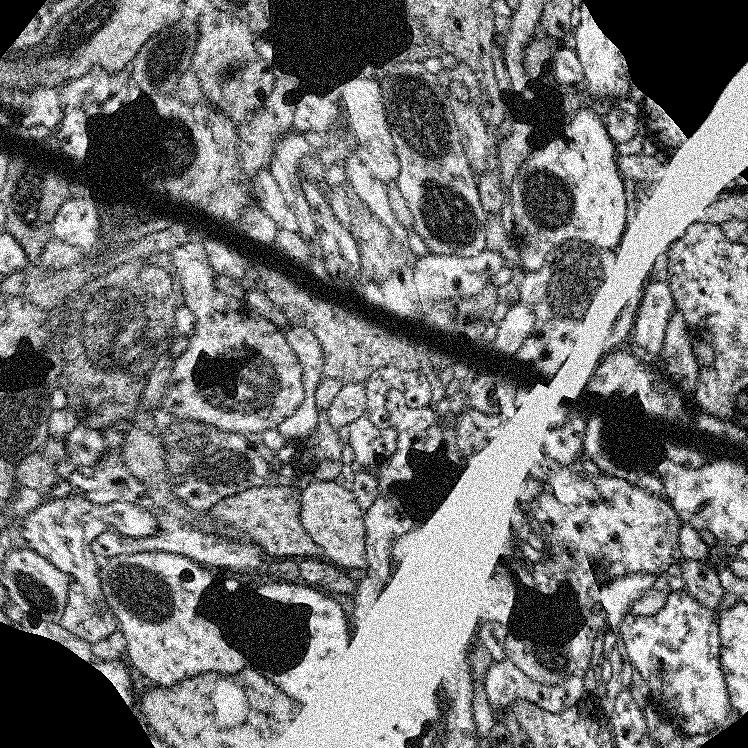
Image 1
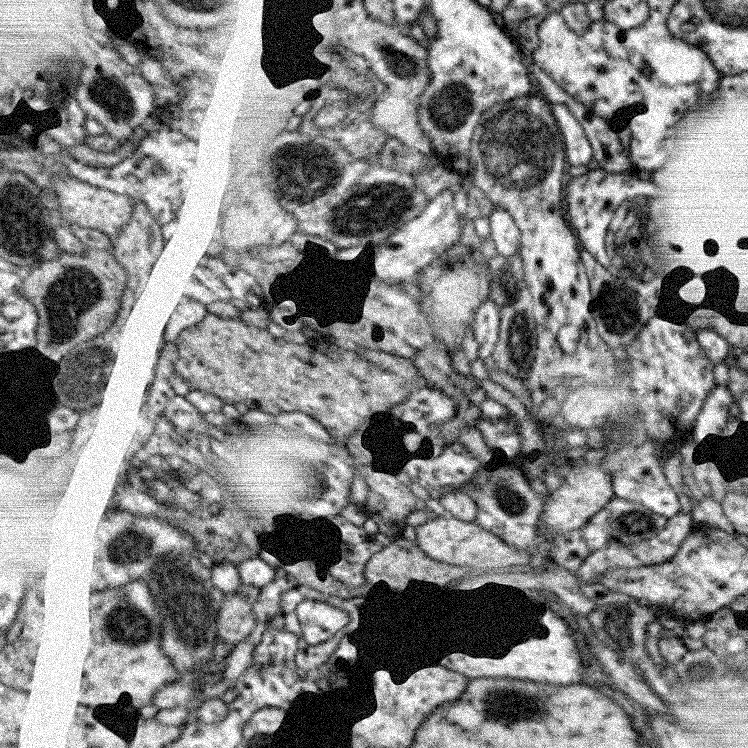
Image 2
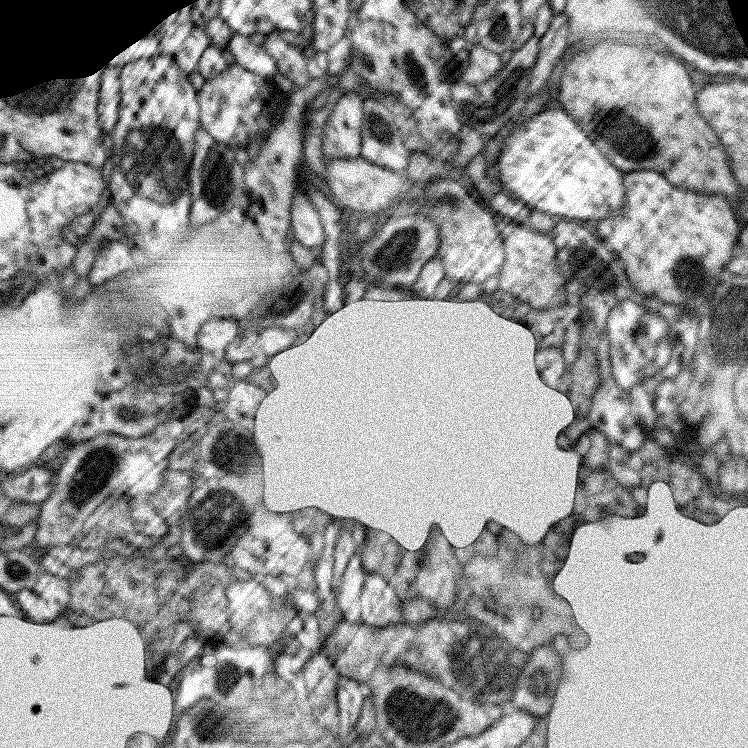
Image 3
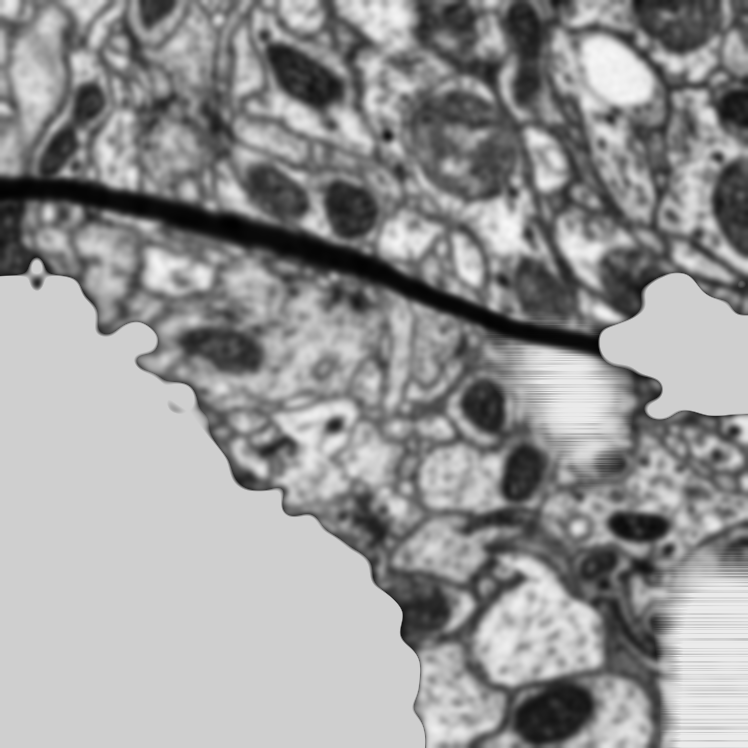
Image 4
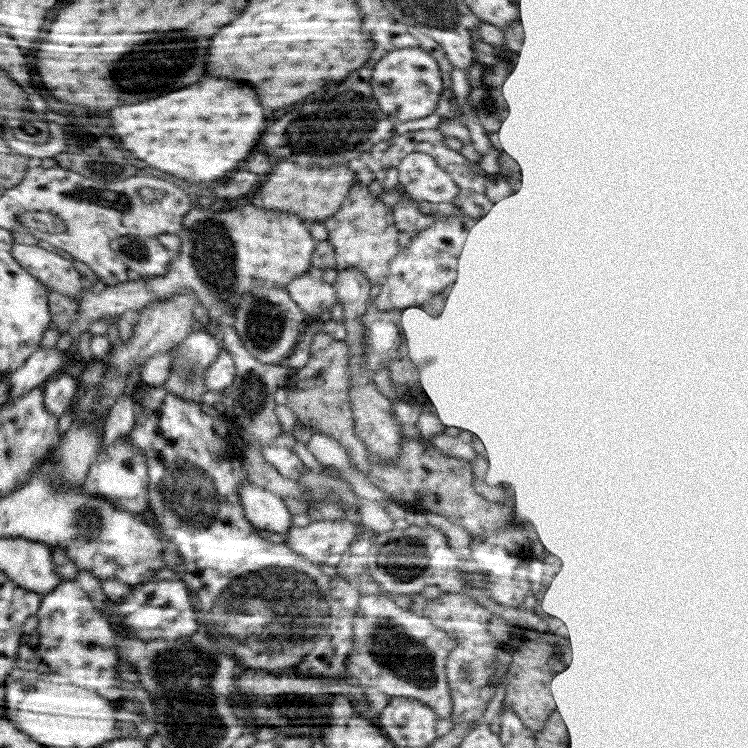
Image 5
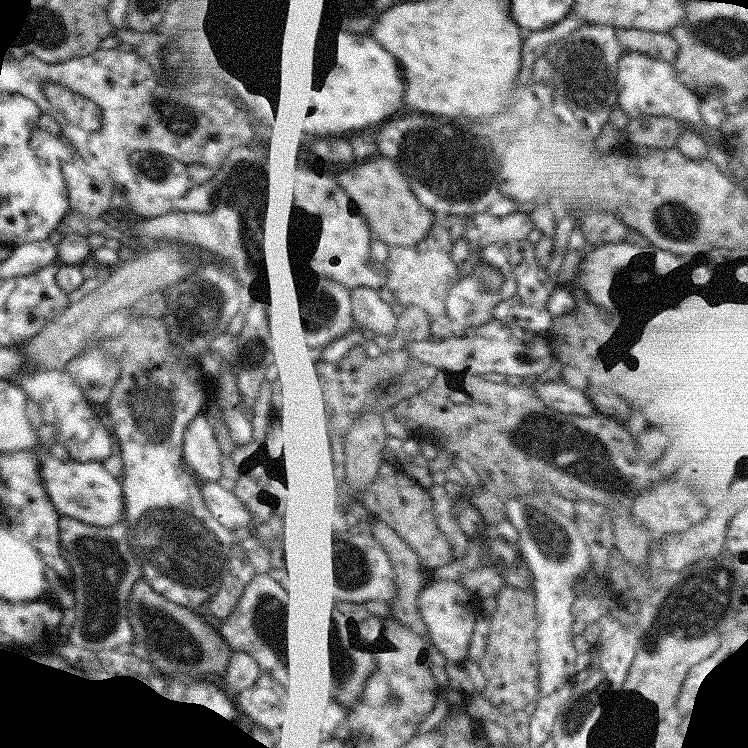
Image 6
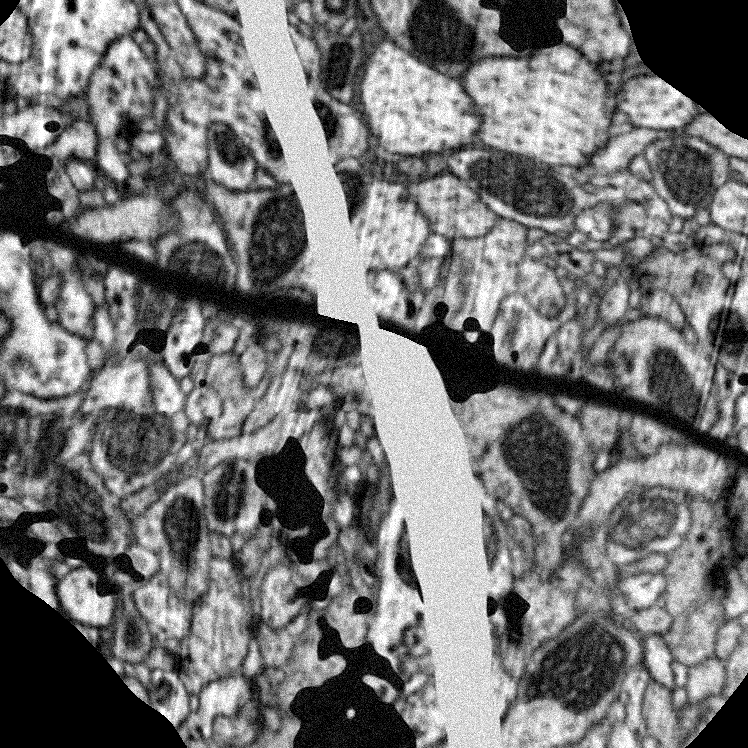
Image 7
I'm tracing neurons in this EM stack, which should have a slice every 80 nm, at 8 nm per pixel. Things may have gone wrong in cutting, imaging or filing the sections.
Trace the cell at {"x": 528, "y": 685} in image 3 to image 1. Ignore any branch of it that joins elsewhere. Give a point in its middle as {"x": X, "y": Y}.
{"x": 75, "y": 223}

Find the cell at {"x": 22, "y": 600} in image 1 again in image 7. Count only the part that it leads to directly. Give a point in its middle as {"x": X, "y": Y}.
{"x": 740, "y": 207}

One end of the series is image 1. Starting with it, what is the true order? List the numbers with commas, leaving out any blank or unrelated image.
1, 2, 3, 4, 5, 6, 7

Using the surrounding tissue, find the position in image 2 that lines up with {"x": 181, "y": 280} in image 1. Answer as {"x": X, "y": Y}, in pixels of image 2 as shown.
{"x": 188, "y": 428}

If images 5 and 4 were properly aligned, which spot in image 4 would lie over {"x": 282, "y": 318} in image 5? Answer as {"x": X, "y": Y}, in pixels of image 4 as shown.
{"x": 464, "y": 403}

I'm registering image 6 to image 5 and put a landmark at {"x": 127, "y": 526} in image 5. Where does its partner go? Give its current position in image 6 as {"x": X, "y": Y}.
{"x": 93, "y": 413}

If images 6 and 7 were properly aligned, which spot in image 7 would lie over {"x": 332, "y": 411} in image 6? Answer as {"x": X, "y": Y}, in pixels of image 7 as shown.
{"x": 285, "y": 339}

